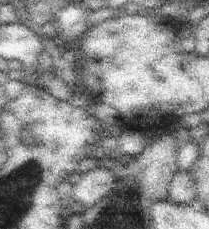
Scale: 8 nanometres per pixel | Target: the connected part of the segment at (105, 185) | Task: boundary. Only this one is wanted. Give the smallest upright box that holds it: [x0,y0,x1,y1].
[70,168,118,208]

